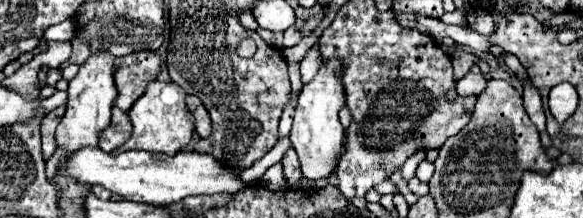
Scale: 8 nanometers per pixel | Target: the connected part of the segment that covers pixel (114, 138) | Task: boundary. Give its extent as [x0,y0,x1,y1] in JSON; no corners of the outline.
[100,107,132,151]

